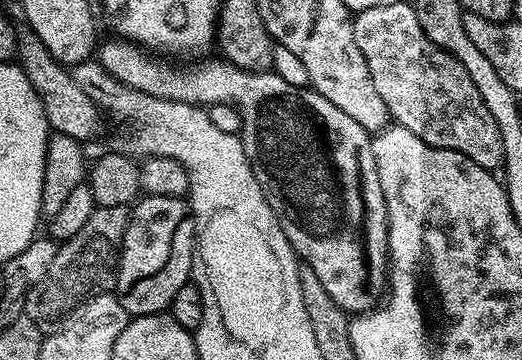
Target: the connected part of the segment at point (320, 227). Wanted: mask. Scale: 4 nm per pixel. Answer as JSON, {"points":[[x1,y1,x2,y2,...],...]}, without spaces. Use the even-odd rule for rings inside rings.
{"points":[[102,40,95,57,119,83,152,97,182,101,188,105,236,105,241,116,239,139,243,143,247,159,253,157,251,171,271,211,279,219,279,227,283,227,283,235,287,235,293,252,311,267,311,271,315,271,315,276,319,283,323,283,327,295,331,295,331,299,335,299,337,306,345,310,346,314,368,313,374,308,375,300,369,294,369,281,386,280,389,224,379,177,375,171,371,134,359,127,359,123,355,123,351,115,339,111,335,103,323,99,323,95,319,95,311,87,305,90,305,101,301,101,297,93,289,97,289,93,285,93,285,81,275,72,249,73,224,59,193,59,190,60,193,61,190,65,177,66,169,62,172,60,154,55,134,41,112,40]]}

